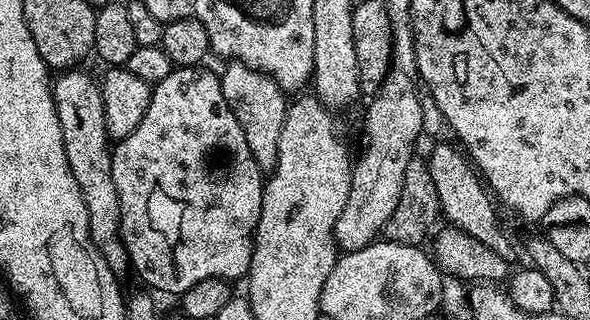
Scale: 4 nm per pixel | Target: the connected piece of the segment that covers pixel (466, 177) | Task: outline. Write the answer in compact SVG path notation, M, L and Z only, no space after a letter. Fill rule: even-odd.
M438 144L426 156L426 163L432 184L436 187L436 194L440 198L443 219L488 246L509 264L515 263L516 250L498 222L495 201L469 159L456 146L454 148L450 144Z

